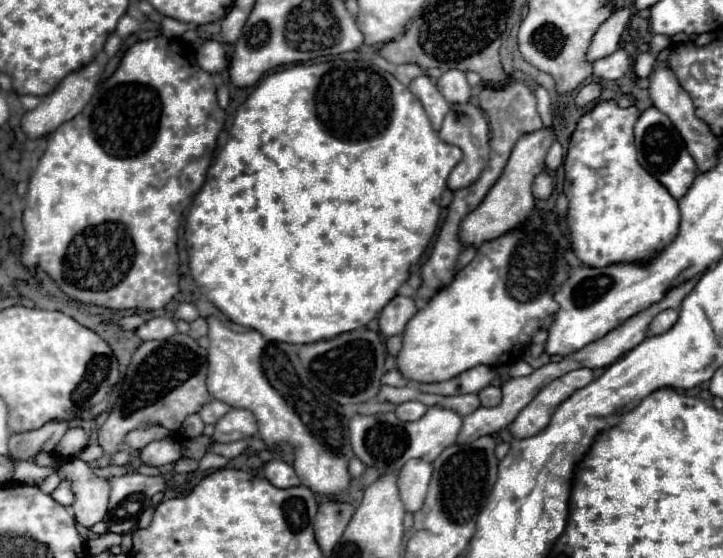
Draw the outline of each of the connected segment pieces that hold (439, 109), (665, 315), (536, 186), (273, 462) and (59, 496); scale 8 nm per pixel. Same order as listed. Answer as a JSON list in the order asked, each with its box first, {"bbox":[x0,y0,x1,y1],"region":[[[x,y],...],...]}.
[{"bbox":[410,75,450,131],"region":[[[428,75],[416,77],[410,83],[410,91],[420,99],[420,103],[424,105],[424,111],[428,113],[428,119],[430,119],[434,131],[438,131],[442,127],[442,121],[444,121],[448,109],[450,109],[450,103],[438,91],[434,79]]]},{"bbox":[646,309,678,337],"region":[[[666,309],[666,311],[658,313],[658,315],[652,319],[652,323],[650,323],[646,335],[652,337],[652,335],[666,333],[666,331],[676,323],[676,319],[678,319],[678,311],[676,311],[676,309]]]},{"bbox":[532,171,552,199],"region":[[[542,171],[540,175],[536,175],[534,183],[532,183],[532,193],[536,199],[548,199],[552,193],[552,175],[548,171]]]},{"bbox":[264,459,300,489],"region":[[[270,459],[266,465],[268,467],[264,467],[264,477],[268,477],[268,481],[272,485],[286,489],[286,487],[294,487],[294,485],[300,483],[300,479],[294,473],[292,465],[286,465],[284,461],[278,461],[278,459]]]},{"bbox":[52,479,74,507],"region":[[[62,479],[60,481],[60,485],[52,491],[52,499],[58,501],[60,505],[66,505],[66,507],[74,503],[74,493],[70,489],[70,481],[68,479]]]}]

